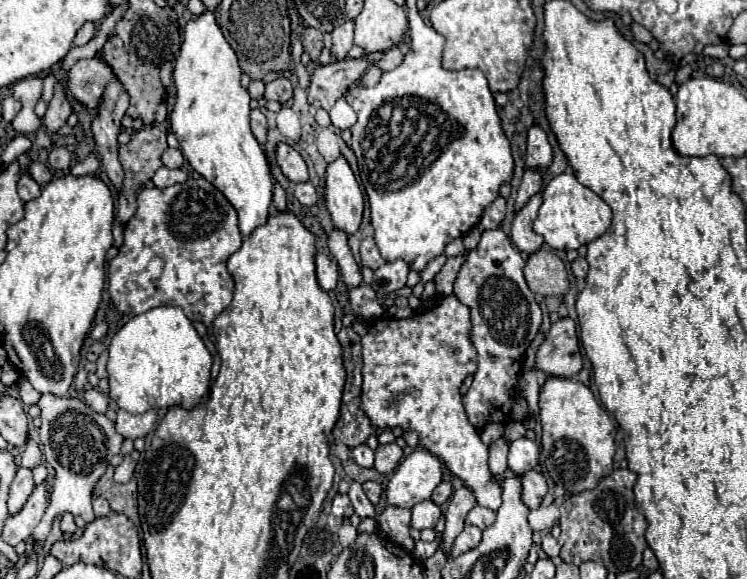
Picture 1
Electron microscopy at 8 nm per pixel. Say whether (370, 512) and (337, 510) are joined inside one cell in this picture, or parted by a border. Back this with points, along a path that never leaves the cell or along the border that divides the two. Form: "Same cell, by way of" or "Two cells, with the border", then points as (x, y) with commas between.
Two cells, with the border (347, 494), (348, 498), (350, 498), (352, 506), (354, 507), (355, 516)

